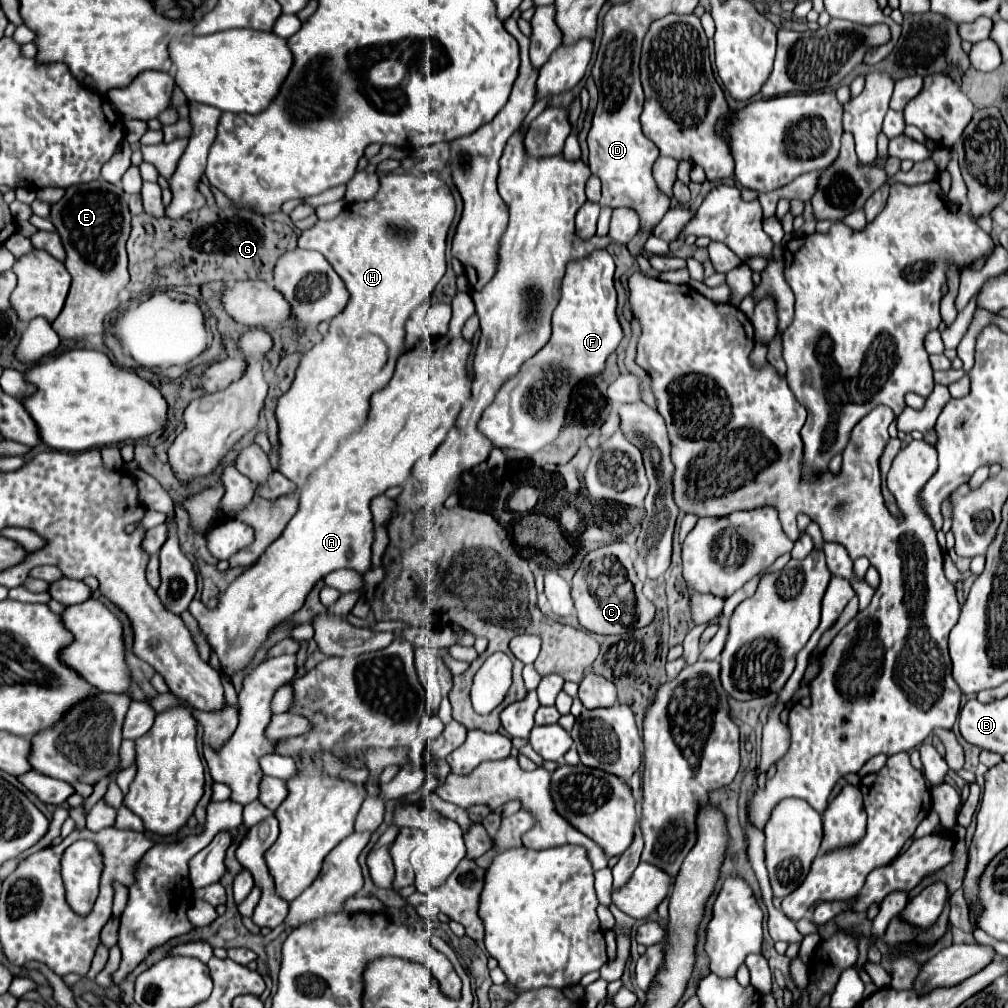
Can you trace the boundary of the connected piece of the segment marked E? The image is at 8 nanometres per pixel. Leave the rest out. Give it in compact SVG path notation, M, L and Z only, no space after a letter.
M102 179L72 185L64 197L52 205L52 223L56 225L66 249L66 269L72 275L72 287L66 305L52 323L60 339L80 339L86 335L104 335L104 317L120 309L120 291L130 281L126 241L130 237L130 211L126 193Z

